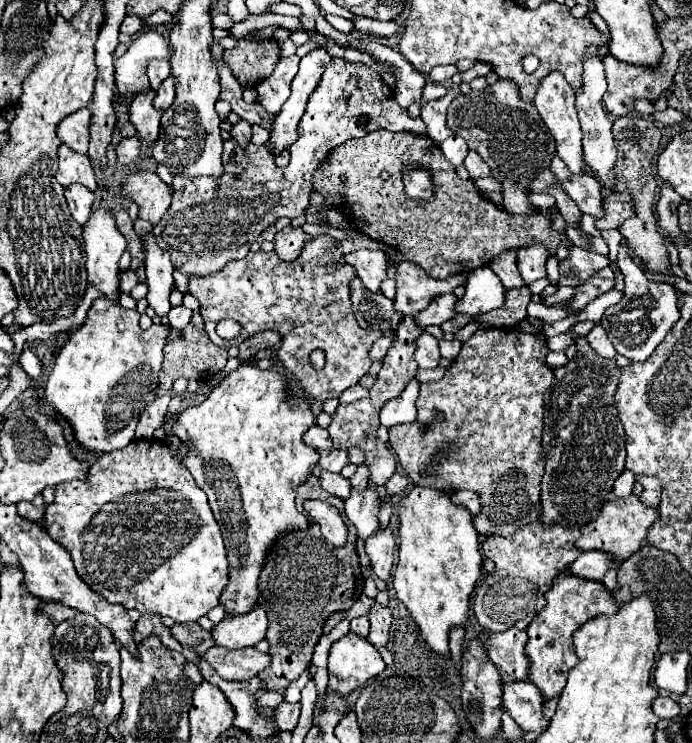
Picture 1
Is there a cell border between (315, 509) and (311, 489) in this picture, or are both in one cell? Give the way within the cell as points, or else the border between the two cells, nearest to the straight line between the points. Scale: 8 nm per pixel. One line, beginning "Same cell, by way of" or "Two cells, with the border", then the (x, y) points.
Two cells, with the border (303, 511), (304, 502), (309, 499), (321, 500), (330, 506), (335, 506), (341, 516), (343, 516), (349, 531)

